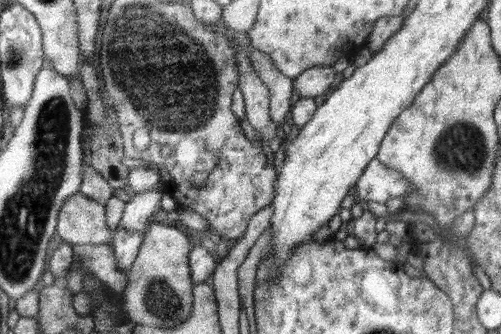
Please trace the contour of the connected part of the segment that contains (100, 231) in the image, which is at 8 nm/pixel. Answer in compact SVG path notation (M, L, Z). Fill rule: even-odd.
M82 192L73 195L58 215L57 233L73 245L104 244L114 239L107 225L107 207Z

